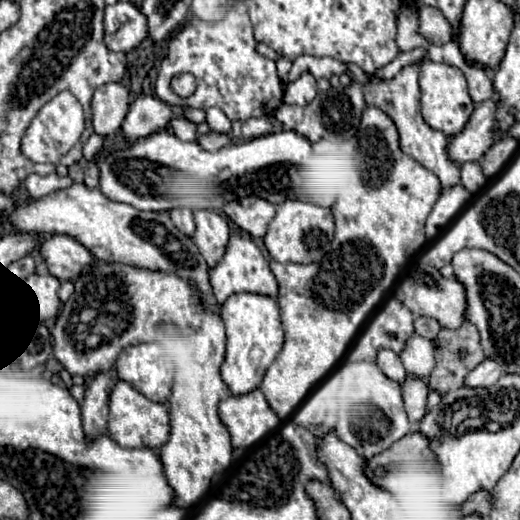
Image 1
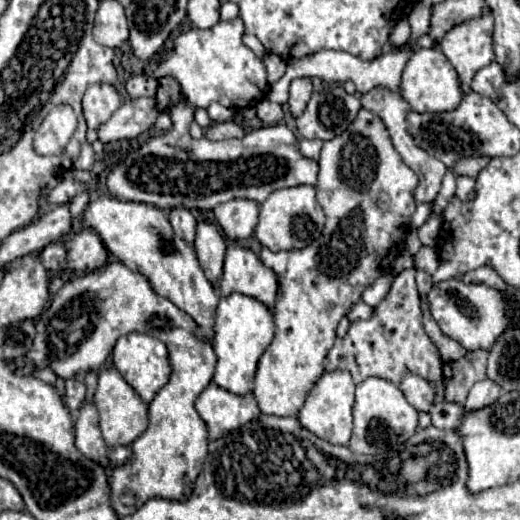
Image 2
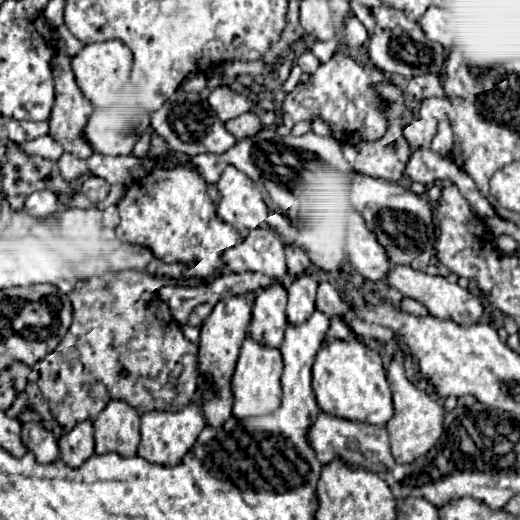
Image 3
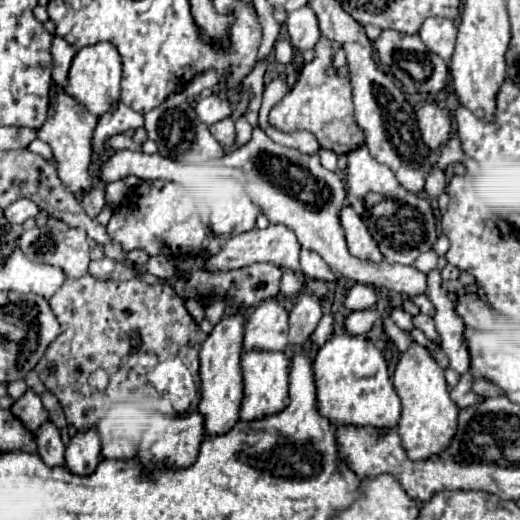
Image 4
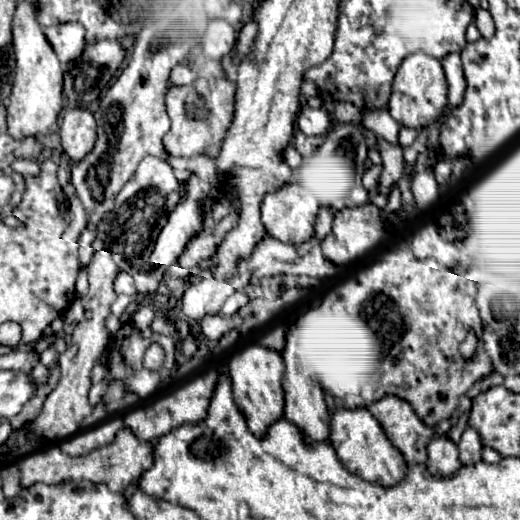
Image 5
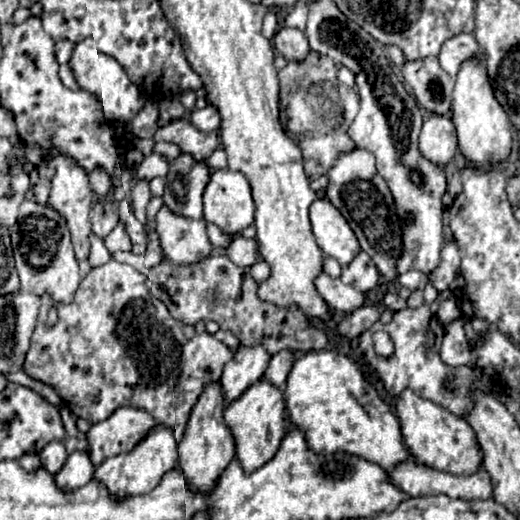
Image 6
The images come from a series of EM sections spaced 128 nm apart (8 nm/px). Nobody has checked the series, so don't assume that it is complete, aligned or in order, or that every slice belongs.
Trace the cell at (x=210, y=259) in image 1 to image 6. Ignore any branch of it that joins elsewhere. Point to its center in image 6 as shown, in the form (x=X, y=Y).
(x=247, y=365)

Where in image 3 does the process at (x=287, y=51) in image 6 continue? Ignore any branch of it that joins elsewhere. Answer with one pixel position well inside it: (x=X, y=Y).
(x=313, y=13)

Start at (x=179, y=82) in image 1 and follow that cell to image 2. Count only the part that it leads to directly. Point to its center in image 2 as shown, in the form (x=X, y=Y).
(x=169, y=94)

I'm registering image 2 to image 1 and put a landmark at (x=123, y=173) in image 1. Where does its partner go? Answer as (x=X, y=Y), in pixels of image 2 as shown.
(x=118, y=169)

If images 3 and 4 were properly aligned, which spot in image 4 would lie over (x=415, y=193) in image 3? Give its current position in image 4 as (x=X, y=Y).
(x=424, y=188)

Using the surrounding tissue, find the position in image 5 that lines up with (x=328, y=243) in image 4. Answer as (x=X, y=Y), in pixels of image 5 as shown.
(x=189, y=253)

